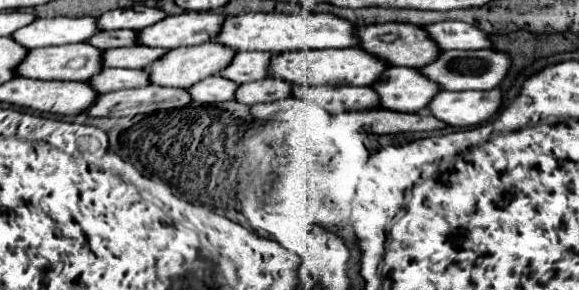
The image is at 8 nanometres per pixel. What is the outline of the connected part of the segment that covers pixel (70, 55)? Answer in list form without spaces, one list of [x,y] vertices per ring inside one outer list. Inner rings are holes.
[[[89,43],[31,49],[25,55],[25,61],[17,65],[17,77],[87,81],[103,69],[101,53],[101,49],[95,49]]]

